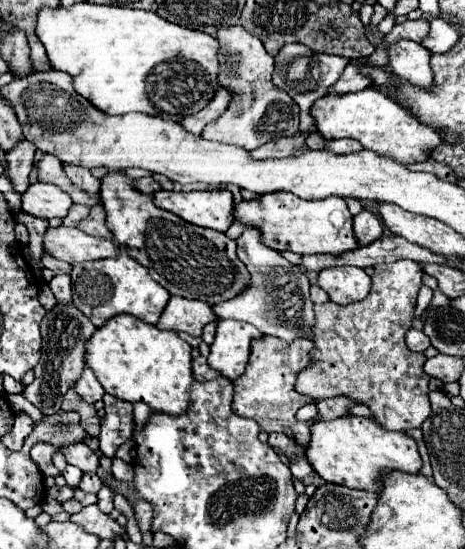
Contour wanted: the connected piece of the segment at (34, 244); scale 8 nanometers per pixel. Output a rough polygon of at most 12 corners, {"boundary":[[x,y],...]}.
{"boundary":[[19,213],[29,231],[29,249],[35,255],[43,253],[45,219],[35,219]]}

